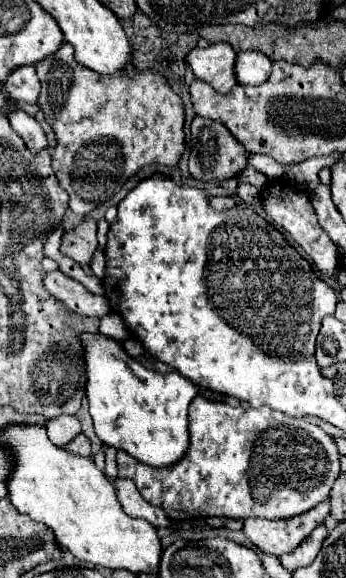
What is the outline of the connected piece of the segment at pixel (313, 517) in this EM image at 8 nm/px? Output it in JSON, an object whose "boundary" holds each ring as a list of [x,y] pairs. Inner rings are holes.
{"boundary":[[[323,500],[305,514],[287,518],[287,520],[263,520],[251,518],[243,522],[243,534],[259,550],[281,556],[295,550],[301,540],[305,540],[315,526],[319,526],[329,514],[329,500]]]}

